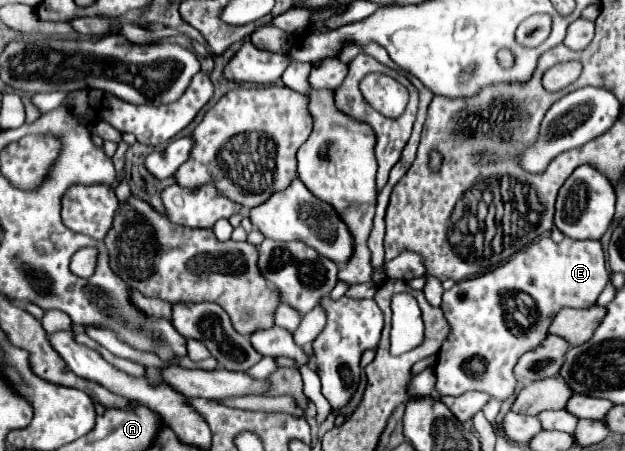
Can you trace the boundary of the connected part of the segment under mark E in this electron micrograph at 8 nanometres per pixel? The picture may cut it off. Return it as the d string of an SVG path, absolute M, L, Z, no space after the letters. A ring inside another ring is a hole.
M549 234L536 237L494 271L458 281L442 295L440 309L444 311L452 331L436 355L436 391L440 395L484 391L500 401L508 399L516 387L516 379L512 375L516 357L544 341L548 335L548 323L552 323L552 315L556 315L556 311L564 307L592 307L598 295L604 291L606 283L608 271L600 241L574 241L564 237L562 243L554 243ZM518 291L534 299L536 321L528 331L514 335L504 321L502 295ZM472 357L484 363L484 373L466 373L466 363L472 361Z

